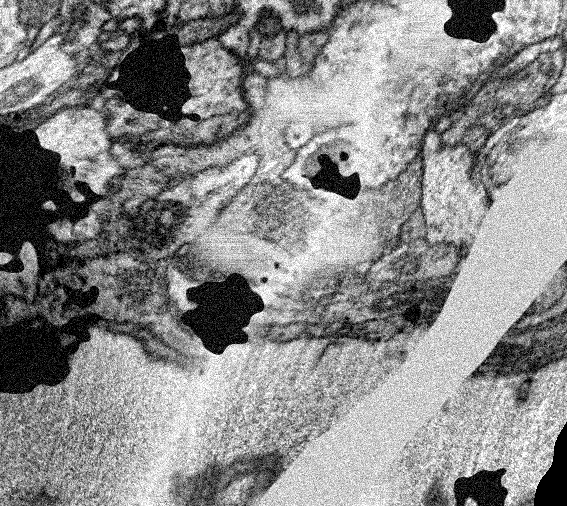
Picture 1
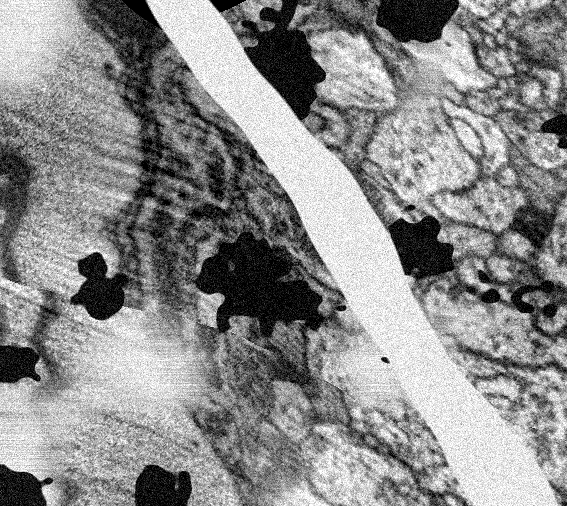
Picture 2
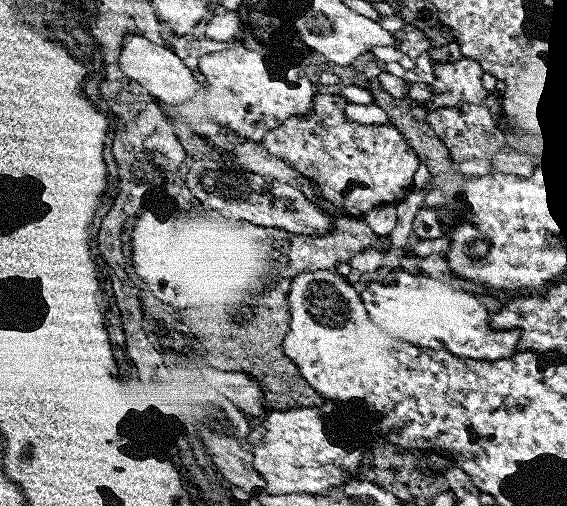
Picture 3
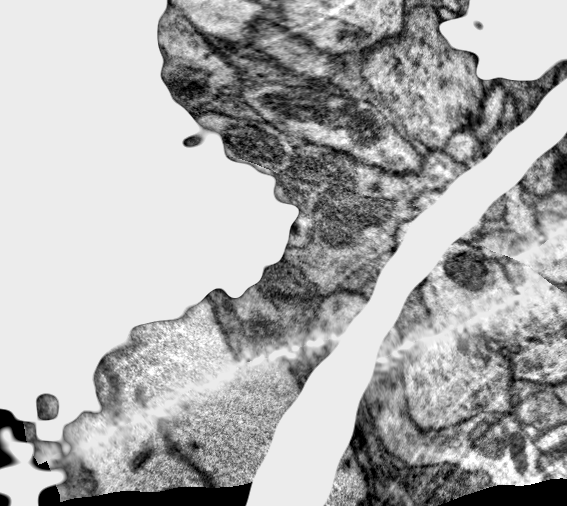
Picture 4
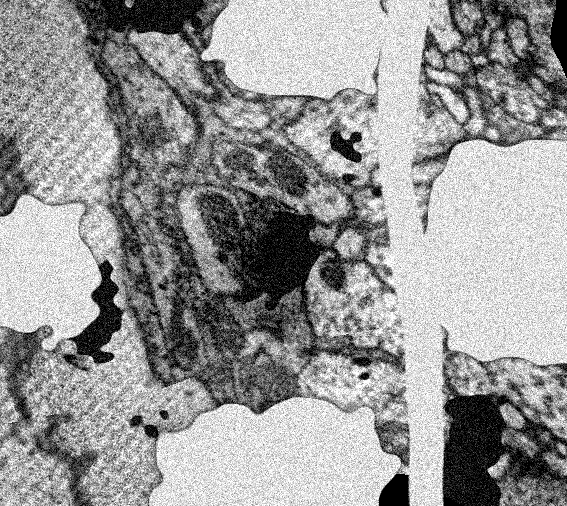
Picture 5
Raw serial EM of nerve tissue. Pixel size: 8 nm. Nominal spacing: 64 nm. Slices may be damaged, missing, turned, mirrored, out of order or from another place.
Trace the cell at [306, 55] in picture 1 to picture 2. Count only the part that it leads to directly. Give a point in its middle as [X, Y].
[503, 270]

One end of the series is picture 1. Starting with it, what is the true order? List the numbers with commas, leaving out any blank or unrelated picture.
1, 3, 4, 5, 2

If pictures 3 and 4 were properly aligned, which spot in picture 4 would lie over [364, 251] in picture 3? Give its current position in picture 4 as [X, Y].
[436, 179]

